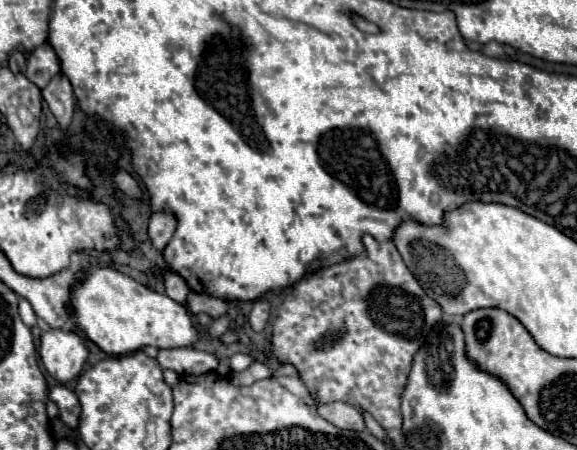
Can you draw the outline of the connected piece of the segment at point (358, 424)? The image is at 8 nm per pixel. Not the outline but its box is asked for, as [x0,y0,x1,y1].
[317,403,365,431]

